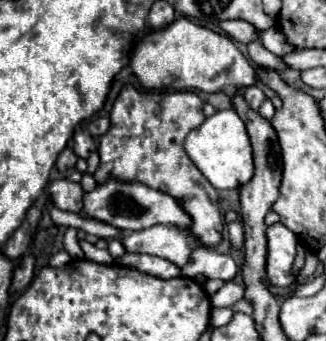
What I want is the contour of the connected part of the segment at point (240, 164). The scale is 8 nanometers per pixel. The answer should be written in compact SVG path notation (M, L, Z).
M233 108L215 112L209 116L199 128L191 130L185 140L185 150L193 164L201 170L201 174L217 188L229 190L247 184L253 178L253 156L251 156L251 142L245 130L243 120L237 116Z

